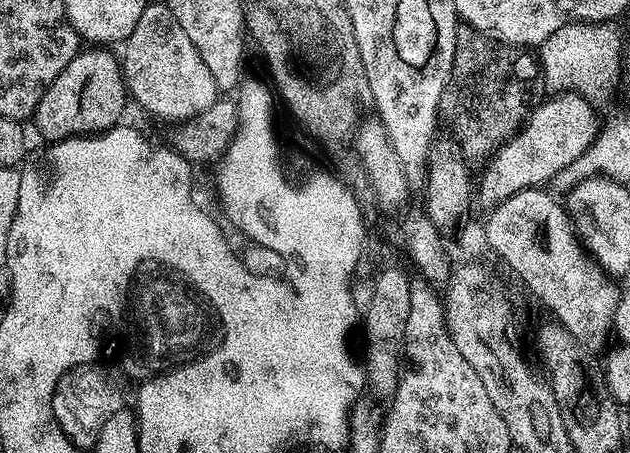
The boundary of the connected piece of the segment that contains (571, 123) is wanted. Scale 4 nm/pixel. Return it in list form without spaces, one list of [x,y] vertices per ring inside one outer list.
[[[560,92],[555,96],[548,96],[544,103],[537,105],[525,119],[523,126],[513,135],[503,146],[501,146],[491,157],[487,159],[484,171],[480,174],[480,182],[474,186],[474,202],[484,209],[484,212],[491,212],[497,206],[510,196],[514,196],[523,190],[534,190],[544,188],[549,185],[551,179],[566,168],[568,164],[572,164],[578,160],[590,148],[596,135],[600,133],[602,122],[596,119],[596,110],[591,101],[582,94],[575,92]]]

